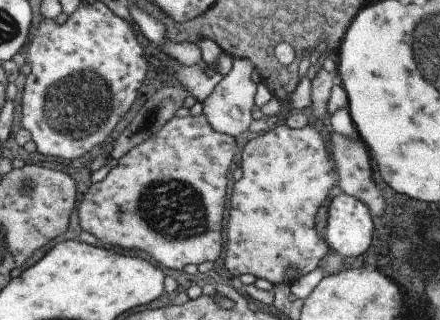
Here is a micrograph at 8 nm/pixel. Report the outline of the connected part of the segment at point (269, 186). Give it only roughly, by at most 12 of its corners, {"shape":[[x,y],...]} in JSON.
{"shape":[[310,126],[246,142],[226,276],[274,286],[330,250],[316,212],[336,186]]}

